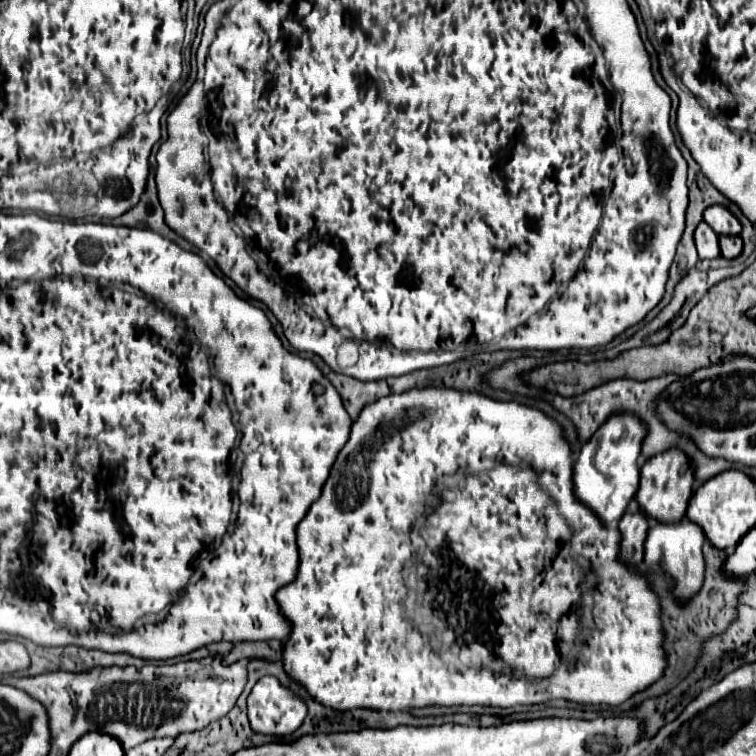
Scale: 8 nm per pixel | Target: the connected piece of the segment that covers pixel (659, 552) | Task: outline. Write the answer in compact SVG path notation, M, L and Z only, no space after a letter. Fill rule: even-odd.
M683 517L679 523L653 523L649 529L647 541L645 541L645 565L647 567L663 567L669 571L677 585L673 589L677 599L691 599L703 585L703 573L705 573L705 561L701 547L705 543L705 533L699 525Z

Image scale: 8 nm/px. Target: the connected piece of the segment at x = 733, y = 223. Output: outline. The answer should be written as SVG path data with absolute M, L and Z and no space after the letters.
M711 205L705 209L705 221L717 235L739 235L741 223L723 205Z

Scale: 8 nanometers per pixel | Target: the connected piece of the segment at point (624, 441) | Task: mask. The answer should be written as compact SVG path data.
M623 411L615 417L609 417L605 425L601 425L593 437L583 445L579 459L575 463L575 495L581 503L585 503L589 509L593 509L603 523L611 523L621 519L625 513L629 501L639 489L639 455L641 455L641 443L647 437L647 425L631 413Z

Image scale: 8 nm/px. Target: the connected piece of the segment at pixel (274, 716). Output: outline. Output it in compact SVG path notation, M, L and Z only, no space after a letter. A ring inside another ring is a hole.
M262 677L253 687L249 699L249 723L255 733L285 737L301 727L307 707L289 689L281 687L277 678Z

